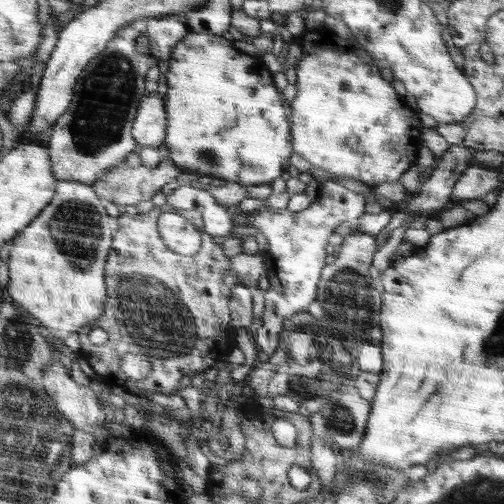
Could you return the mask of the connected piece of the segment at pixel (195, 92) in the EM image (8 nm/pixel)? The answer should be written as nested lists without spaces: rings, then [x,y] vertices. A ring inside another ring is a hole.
[[[204,31],[204,32],[194,32],[192,34],[186,34],[184,38],[180,40],[180,42],[176,44],[176,46],[174,46],[172,56],[170,56],[170,60],[168,61],[169,61],[169,71],[166,74],[168,90],[164,97],[164,107],[166,107],[166,139],[165,139],[164,145],[166,145],[166,148],[168,149],[170,153],[168,160],[170,160],[173,164],[176,164],[180,169],[190,169],[190,171],[196,171],[196,173],[200,173],[201,176],[211,175],[213,179],[214,178],[223,179],[227,183],[234,182],[236,184],[240,184],[244,186],[244,188],[246,186],[254,186],[258,184],[269,185],[269,184],[272,184],[272,182],[275,179],[281,178],[281,175],[285,171],[287,171],[287,169],[291,166],[291,156],[293,153],[292,140],[291,140],[291,125],[286,119],[286,112],[284,110],[283,101],[281,100],[282,94],[278,92],[278,89],[276,89],[276,86],[273,80],[273,74],[268,69],[268,66],[266,66],[261,56],[256,55],[256,54],[248,55],[236,49],[236,47],[233,46],[232,40],[227,36],[215,35],[210,32]]]

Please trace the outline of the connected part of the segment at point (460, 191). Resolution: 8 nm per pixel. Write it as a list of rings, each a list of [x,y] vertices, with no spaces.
[[[476,163],[472,164],[454,185],[453,198],[459,201],[483,200],[499,184],[498,173]]]

